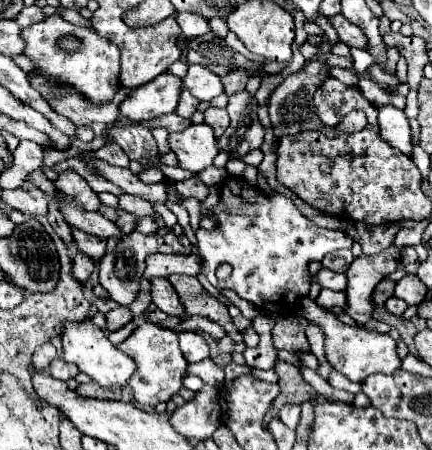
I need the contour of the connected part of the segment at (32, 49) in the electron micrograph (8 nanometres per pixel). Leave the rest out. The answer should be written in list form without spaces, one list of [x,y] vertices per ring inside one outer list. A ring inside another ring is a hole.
[[[48,16],[44,22],[24,28],[22,36],[26,40],[24,54],[28,58],[32,58],[38,66],[36,74],[54,76],[54,78],[60,78],[62,82],[72,84],[78,92],[82,92],[94,104],[110,102],[112,96],[118,92],[118,88],[120,88],[120,78],[118,78],[120,76],[120,50],[112,42],[104,40],[102,36],[96,36],[96,32],[92,32],[92,28],[74,26],[66,20],[62,20],[60,16]],[[60,36],[80,36],[80,40],[84,40],[84,48],[80,48],[80,52],[74,52],[74,54],[60,52],[60,48],[56,48],[56,40],[60,40]]]

